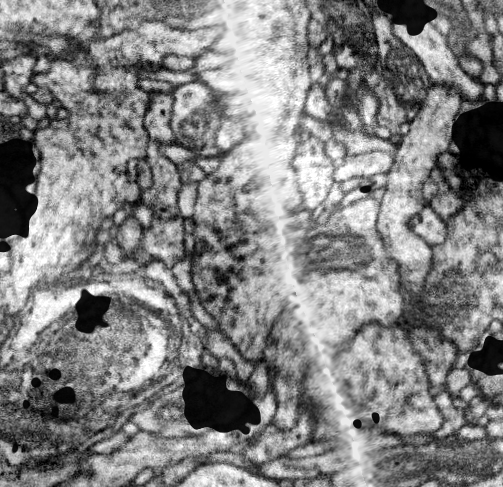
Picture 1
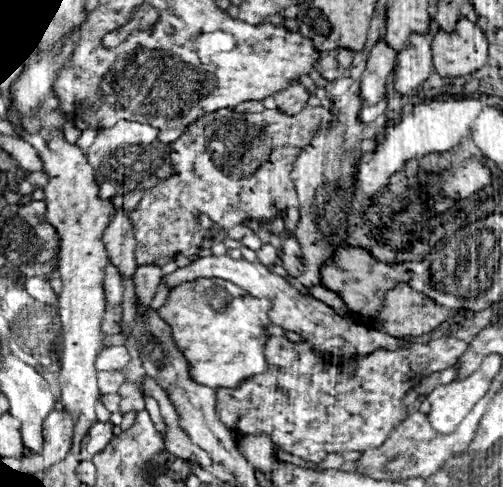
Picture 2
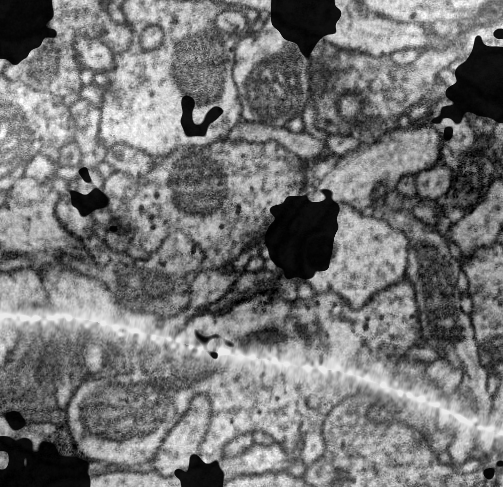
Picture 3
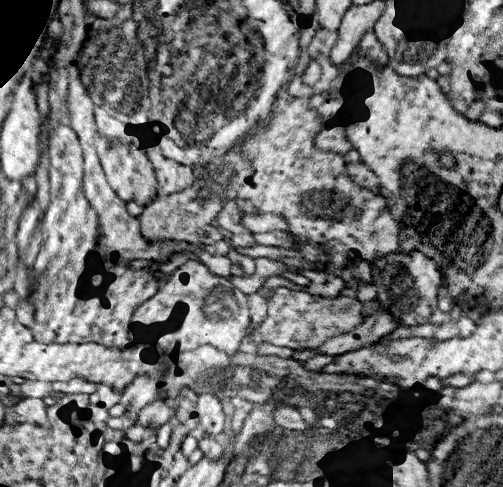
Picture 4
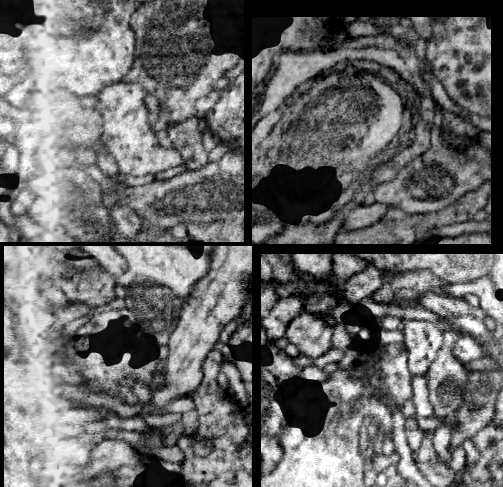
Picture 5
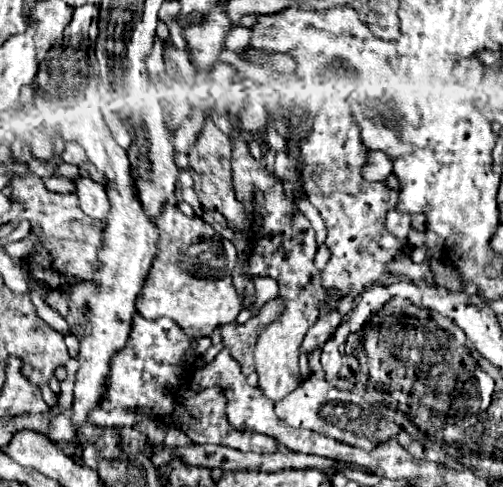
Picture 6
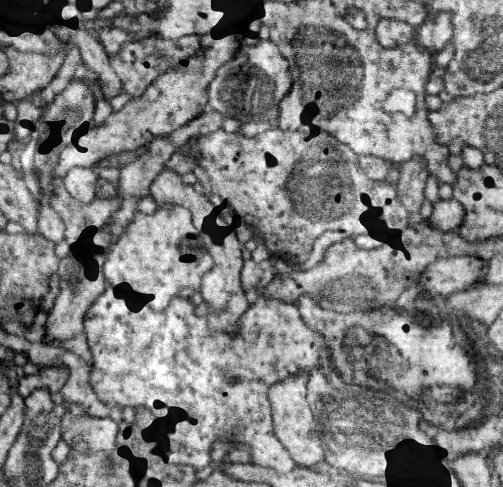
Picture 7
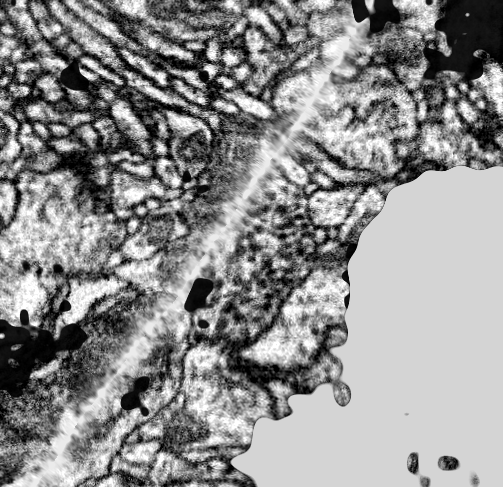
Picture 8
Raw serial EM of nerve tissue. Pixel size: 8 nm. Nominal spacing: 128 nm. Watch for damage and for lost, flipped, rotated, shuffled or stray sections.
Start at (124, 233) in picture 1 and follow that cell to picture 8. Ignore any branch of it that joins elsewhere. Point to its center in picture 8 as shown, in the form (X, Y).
(156, 231)

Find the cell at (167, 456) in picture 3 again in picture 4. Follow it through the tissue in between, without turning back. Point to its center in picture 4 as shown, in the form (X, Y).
(130, 172)

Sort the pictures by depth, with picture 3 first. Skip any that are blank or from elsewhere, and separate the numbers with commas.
3, 7, 2, 4, 6, 1, 5, 8

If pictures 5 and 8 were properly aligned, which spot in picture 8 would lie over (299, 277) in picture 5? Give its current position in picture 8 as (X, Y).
(42, 29)

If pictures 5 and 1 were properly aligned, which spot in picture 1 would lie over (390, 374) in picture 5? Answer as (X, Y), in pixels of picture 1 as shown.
(126, 122)

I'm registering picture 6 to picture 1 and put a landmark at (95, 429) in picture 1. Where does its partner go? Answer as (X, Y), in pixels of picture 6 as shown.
(424, 435)

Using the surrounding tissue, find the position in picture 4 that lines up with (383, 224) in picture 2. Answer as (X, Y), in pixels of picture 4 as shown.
(198, 130)

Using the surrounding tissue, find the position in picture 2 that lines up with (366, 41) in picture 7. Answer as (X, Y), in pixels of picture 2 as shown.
(140, 39)

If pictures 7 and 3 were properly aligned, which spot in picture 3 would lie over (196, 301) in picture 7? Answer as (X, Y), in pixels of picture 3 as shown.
(317, 303)

